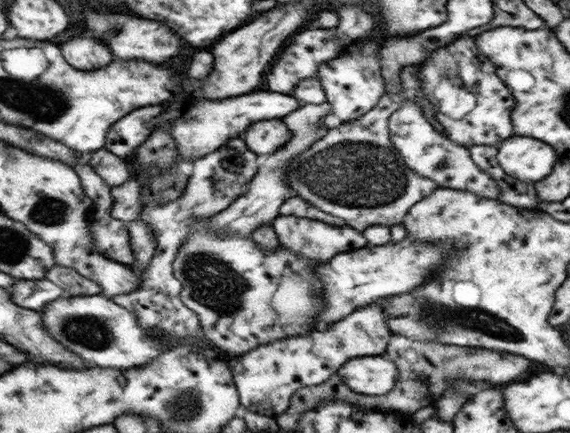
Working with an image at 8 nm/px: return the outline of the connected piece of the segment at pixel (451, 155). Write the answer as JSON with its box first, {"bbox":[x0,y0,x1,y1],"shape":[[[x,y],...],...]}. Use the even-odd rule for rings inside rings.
{"bbox":[389,100,500,198],"shape":[[[403,100],[403,105],[398,111],[390,115],[389,137],[407,168],[417,172],[419,176],[433,180],[441,188],[466,190],[478,193],[481,197],[498,198],[500,192],[494,179],[477,170],[478,165],[470,156],[469,148],[458,145],[447,139],[444,133],[435,131],[423,116],[423,108],[417,100]]]}

